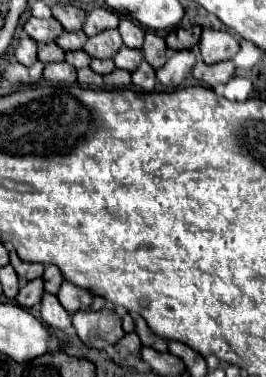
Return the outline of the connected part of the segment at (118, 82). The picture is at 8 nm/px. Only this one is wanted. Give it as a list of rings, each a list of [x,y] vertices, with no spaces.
[[[116,69],[112,75],[106,75],[104,77],[104,83],[110,89],[130,89],[132,87],[130,73],[128,71],[120,71],[120,69]]]

